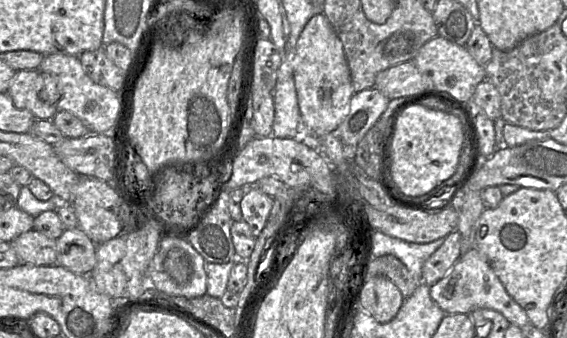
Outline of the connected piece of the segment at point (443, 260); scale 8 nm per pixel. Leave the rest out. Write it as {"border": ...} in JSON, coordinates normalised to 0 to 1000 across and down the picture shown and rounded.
{"border":[[[806,680],[787,698],[781,722],[751,769],[744,834],[762,846],[780,825],[813,757],[813,698]]]}

